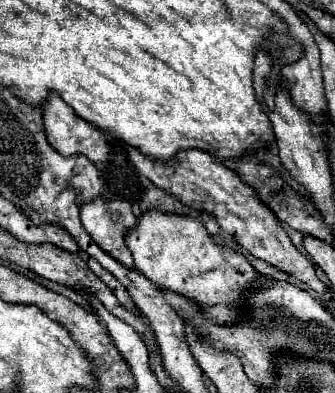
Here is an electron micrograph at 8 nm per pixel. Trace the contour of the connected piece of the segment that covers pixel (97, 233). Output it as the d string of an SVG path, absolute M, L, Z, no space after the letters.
M98 196L94 202L80 206L80 220L84 230L104 252L114 256L124 266L134 268L124 236L136 224L136 216L126 200Z

